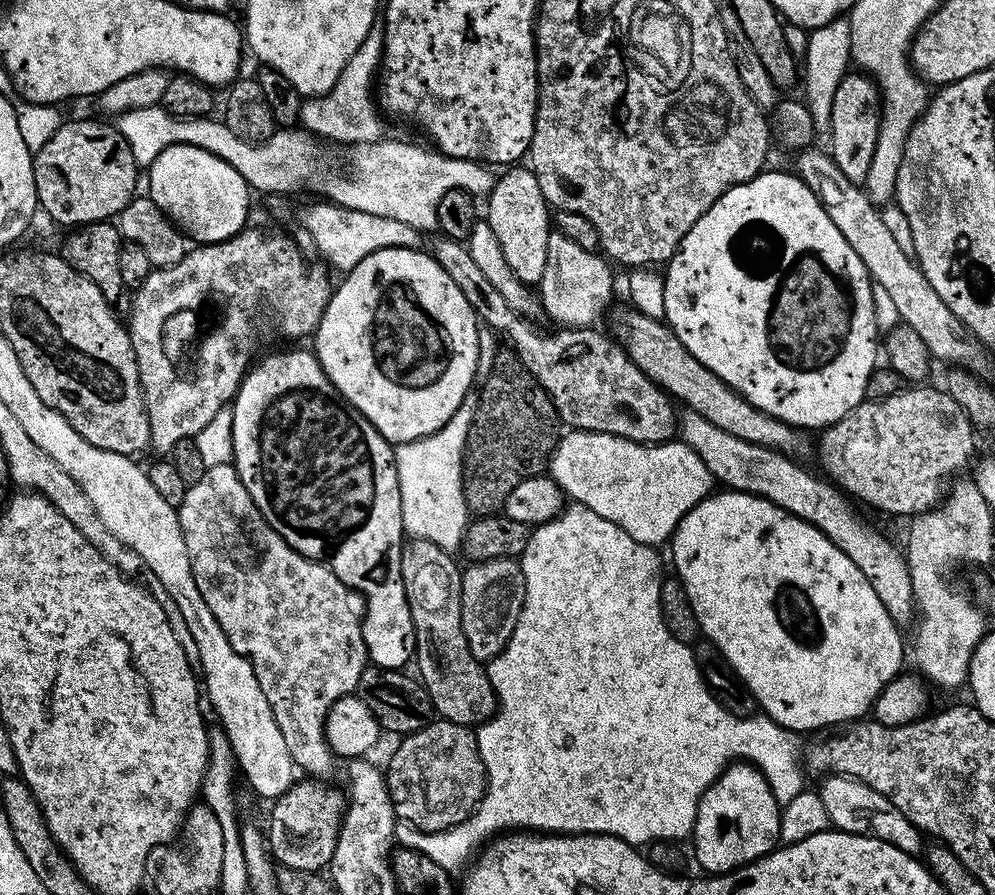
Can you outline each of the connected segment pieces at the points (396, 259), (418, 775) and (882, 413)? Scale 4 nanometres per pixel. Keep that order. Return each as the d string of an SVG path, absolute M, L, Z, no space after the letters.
M411 246L403 247L384 247L371 253L368 257L362 258L351 271L344 276L345 280L340 285L335 285L334 291L329 295L328 305L320 319L320 325L317 326L314 333L314 351L316 359L324 368L324 373L330 378L330 382L344 398L361 412L376 427L385 440L393 445L405 444L411 440L417 440L423 436L434 434L450 417L457 415L461 411L460 403L467 398L468 392L464 388L444 388L447 384L452 384L456 380L456 367L460 360L452 356L456 348L464 347L470 349L479 342L479 330L481 325L477 323L478 317L470 302L467 301L466 294L459 288L451 278L450 274L443 269L427 251L415 252Z
M436 718L417 732L405 735L399 742L401 744L388 760L386 779L393 808L401 821L415 824L426 832L445 832L476 811L488 787L488 775L478 754L475 731L469 725Z
M928 385L908 386L906 390L876 400L865 399L854 410L846 412L839 422L823 429L818 442L818 460L826 472L825 477L847 495L852 494L886 514L912 518L937 506L943 497L948 476L973 461L976 430L948 392Z

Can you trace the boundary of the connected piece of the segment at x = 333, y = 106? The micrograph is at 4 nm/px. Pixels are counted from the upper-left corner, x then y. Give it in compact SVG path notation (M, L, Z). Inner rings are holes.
M373 32L363 40L359 50L351 55L350 61L343 67L337 82L327 95L324 97L311 97L301 103L298 117L301 127L317 137L324 136L330 140L340 142L342 146L377 142L383 132L378 116L379 111L373 98L374 74L376 72L377 75L382 59L383 35ZM371 94L372 99L370 98Z

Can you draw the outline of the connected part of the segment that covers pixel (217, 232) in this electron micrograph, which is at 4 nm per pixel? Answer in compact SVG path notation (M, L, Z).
M175 144L167 147L148 166L148 198L155 202L155 206L165 217L174 223L185 235L194 238L195 243L221 243L239 235L245 229L248 212L251 209L252 190L243 176L230 163L218 156L196 146Z

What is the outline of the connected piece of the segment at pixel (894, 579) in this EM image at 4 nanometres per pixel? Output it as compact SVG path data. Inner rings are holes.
M685 411L683 415L684 417L678 420L679 439L695 450L702 462L706 462L712 476L719 483L720 480L724 483L721 485L737 492L748 492L752 496L763 496L771 504L777 504L782 510L822 530L822 534L826 534L826 538L830 538L830 542L834 542L834 546L838 546L838 550L842 550L842 554L846 554L846 558L850 558L850 562L854 562L854 566L858 566L858 570L866 574L866 582L874 586L874 594L878 594L890 618L900 626L913 623L916 599L905 553L901 549L899 552L882 533L867 528L848 509L848 500L838 494L837 489L827 479L819 476L819 480L795 464L797 461L789 455L732 437L726 434L726 430L718 430L714 422L706 422L706 418L702 418L697 412Z

